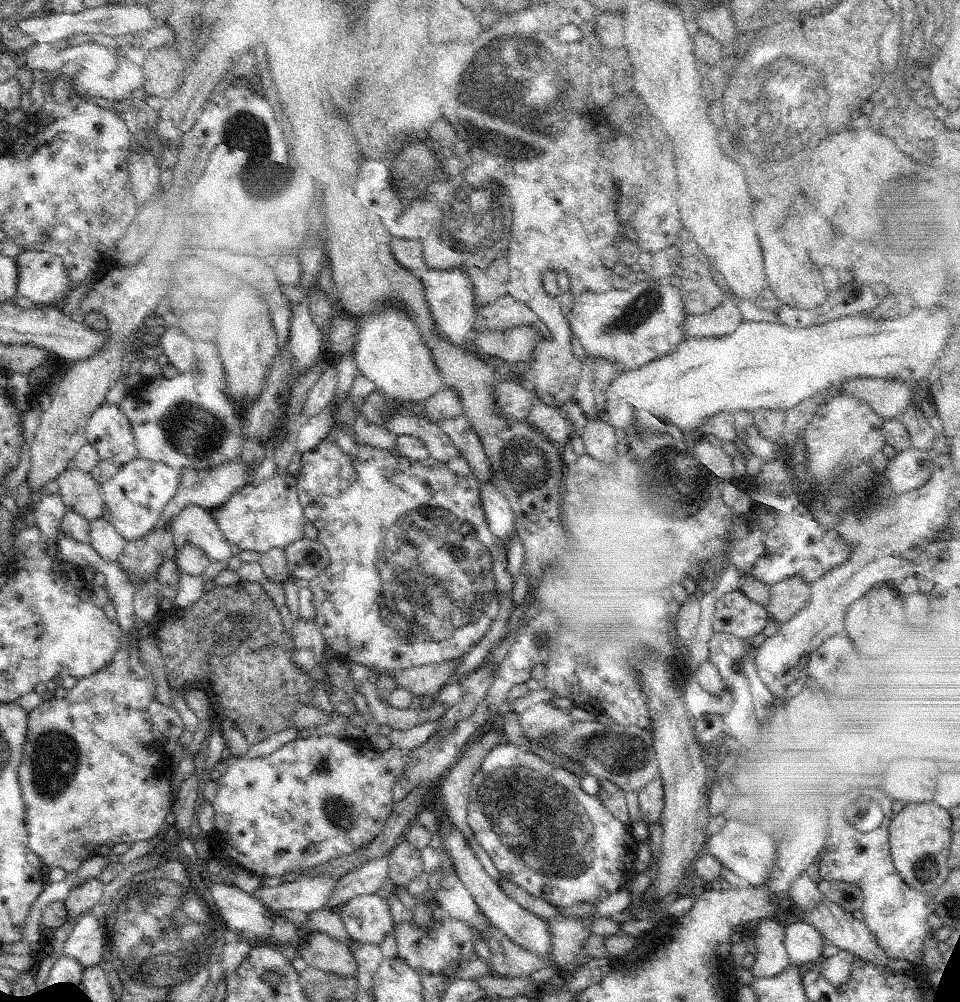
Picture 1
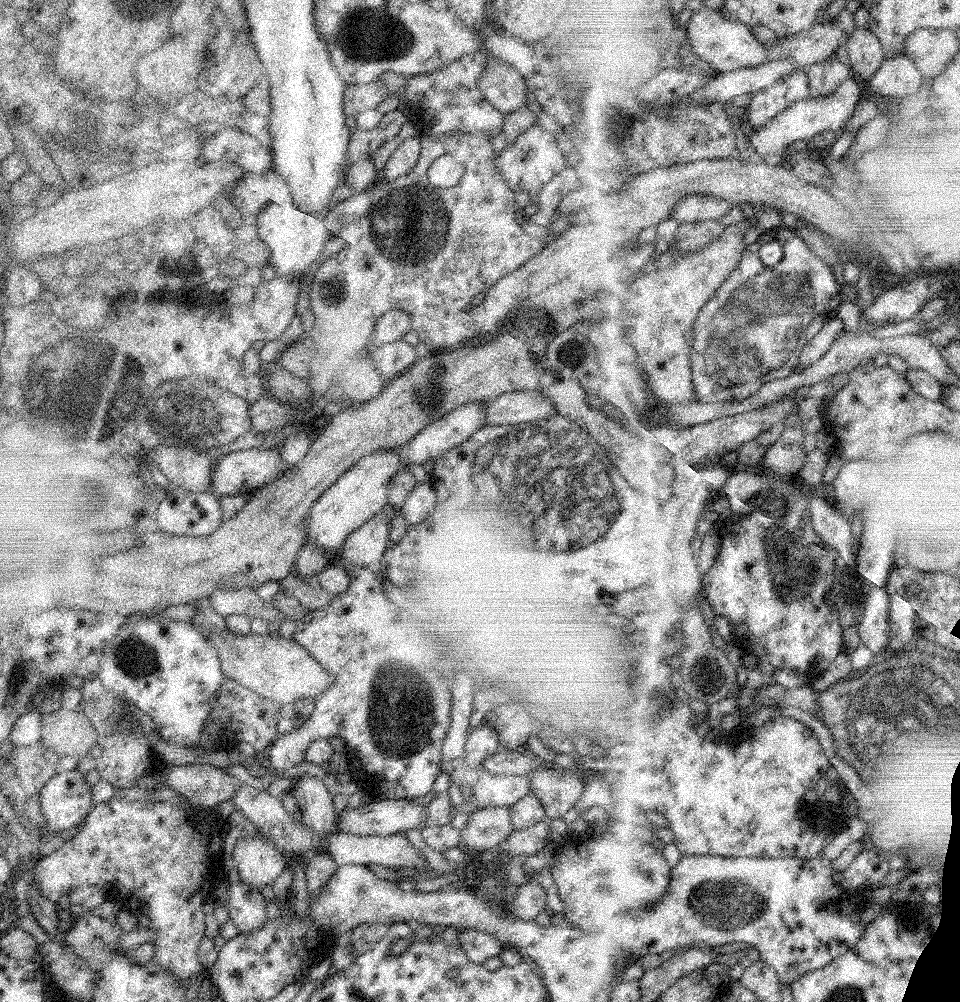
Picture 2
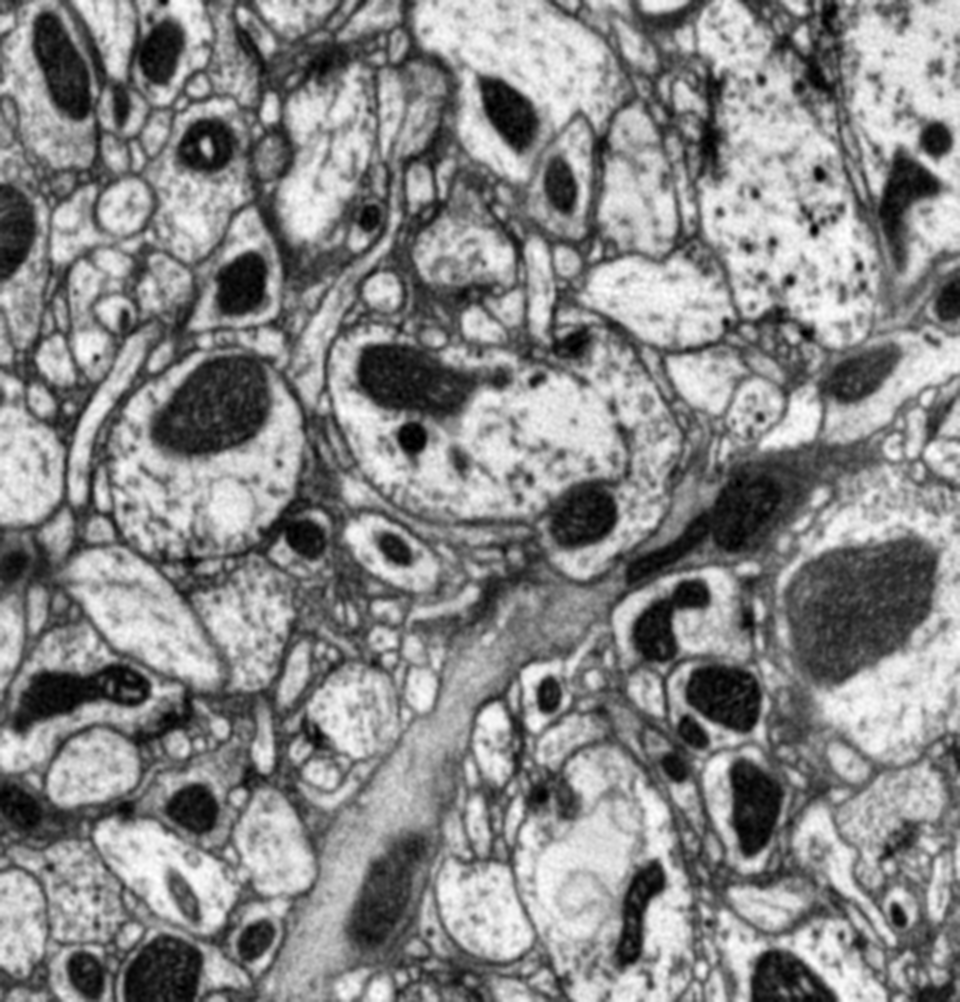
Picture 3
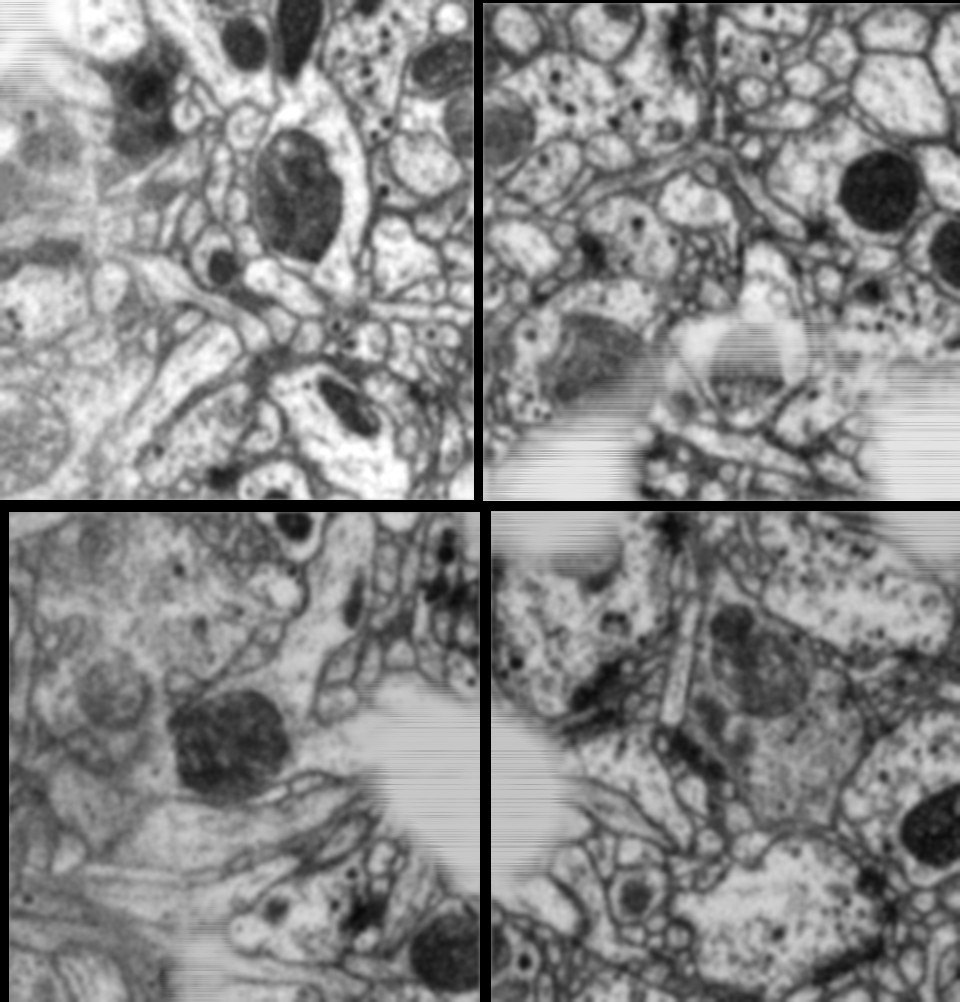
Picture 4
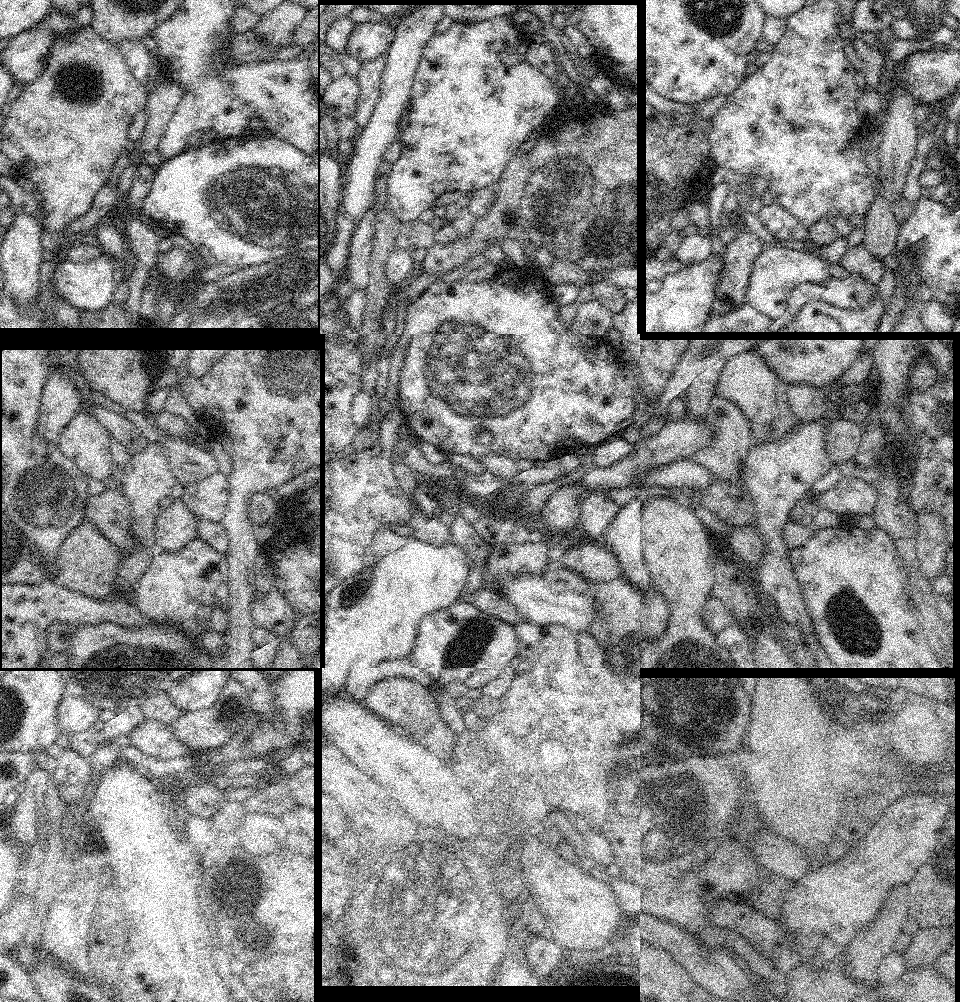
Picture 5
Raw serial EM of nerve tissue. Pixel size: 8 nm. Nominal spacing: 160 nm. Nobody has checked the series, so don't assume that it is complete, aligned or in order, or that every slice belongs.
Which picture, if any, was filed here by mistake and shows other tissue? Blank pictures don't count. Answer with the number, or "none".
3

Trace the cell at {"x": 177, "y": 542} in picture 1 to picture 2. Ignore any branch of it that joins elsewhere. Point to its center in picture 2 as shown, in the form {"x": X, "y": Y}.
{"x": 484, "y": 743}

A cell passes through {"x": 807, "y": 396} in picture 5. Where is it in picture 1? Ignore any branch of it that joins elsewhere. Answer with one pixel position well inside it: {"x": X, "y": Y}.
{"x": 177, "y": 349}

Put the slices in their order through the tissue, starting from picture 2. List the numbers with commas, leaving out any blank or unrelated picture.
2, 1, 5, 4

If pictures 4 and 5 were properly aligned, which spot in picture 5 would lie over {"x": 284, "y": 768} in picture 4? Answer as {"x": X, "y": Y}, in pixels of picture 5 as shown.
{"x": 715, "y": 639}

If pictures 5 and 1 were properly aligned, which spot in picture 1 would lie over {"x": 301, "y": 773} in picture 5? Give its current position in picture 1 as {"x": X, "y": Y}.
{"x": 802, "y": 299}

